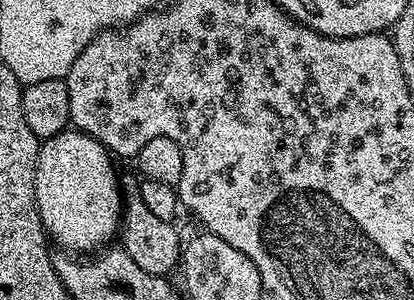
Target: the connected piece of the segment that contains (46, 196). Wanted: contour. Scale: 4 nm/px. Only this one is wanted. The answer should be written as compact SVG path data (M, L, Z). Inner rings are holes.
M64 130L40 143L39 161L35 164L35 201L43 229L54 243L55 240L59 243L60 249L71 254L95 254L110 245L114 236L116 239L121 228L123 198L120 177L115 177L114 162L107 147L86 132Z

